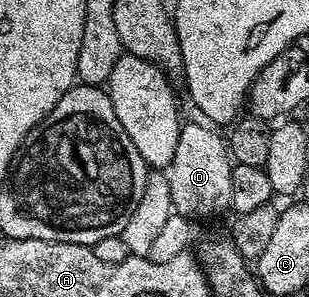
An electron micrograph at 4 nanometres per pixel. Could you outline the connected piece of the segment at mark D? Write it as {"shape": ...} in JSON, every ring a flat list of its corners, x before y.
{"shape":[[187,122,180,128,177,150,167,169,173,211,183,217,213,217,231,209,233,159,226,140,206,124]]}

